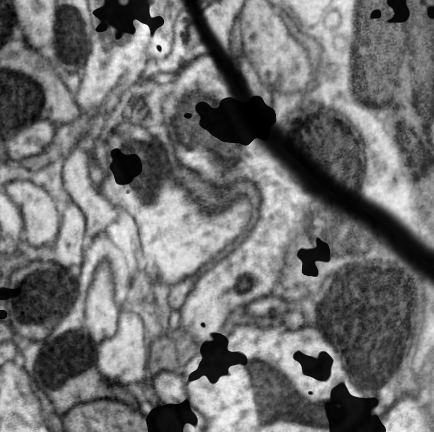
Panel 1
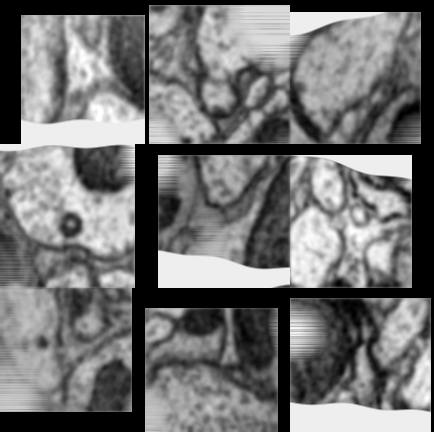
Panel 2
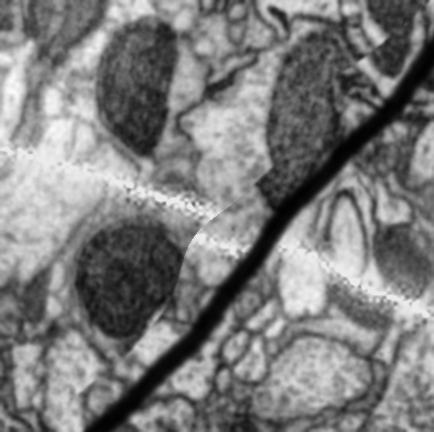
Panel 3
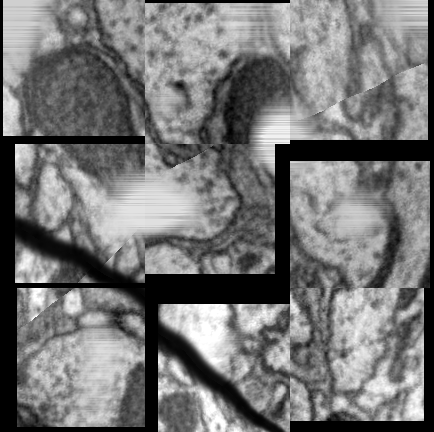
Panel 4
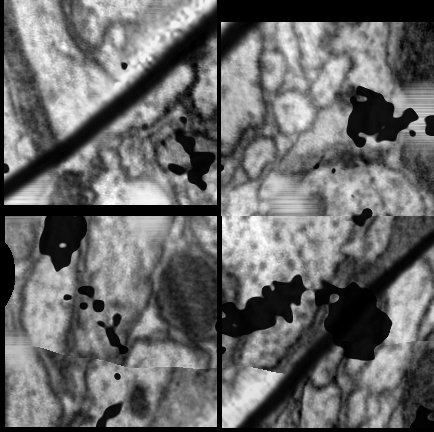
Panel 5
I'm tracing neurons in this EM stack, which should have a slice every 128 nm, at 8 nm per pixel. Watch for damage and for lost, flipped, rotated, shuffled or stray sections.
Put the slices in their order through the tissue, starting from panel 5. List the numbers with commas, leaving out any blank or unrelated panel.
5, 4, 2, 3, 1

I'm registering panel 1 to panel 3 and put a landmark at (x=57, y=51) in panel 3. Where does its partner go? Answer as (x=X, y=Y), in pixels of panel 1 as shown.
(x=406, y=126)

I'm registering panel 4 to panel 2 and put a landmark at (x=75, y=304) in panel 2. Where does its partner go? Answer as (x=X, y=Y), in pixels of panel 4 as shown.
(x=313, y=332)

